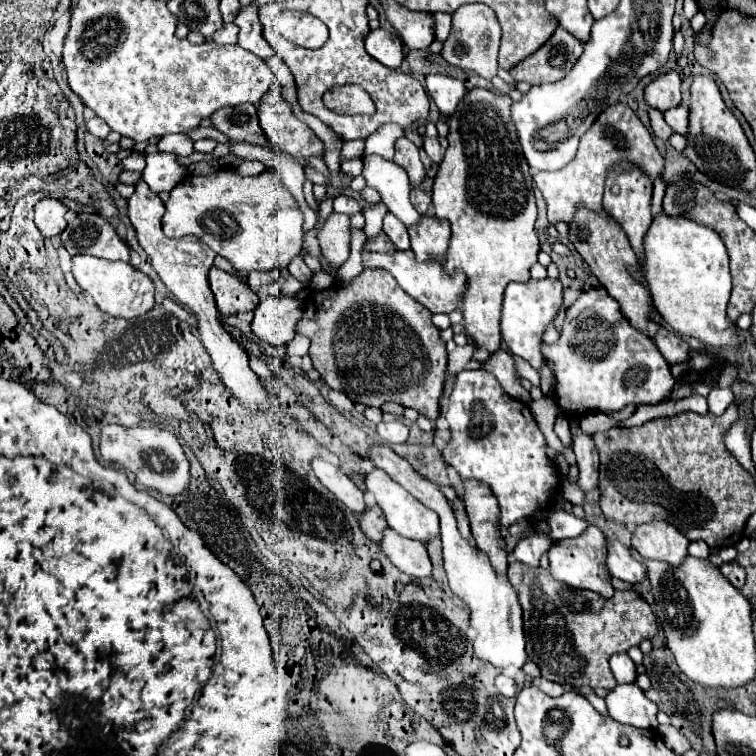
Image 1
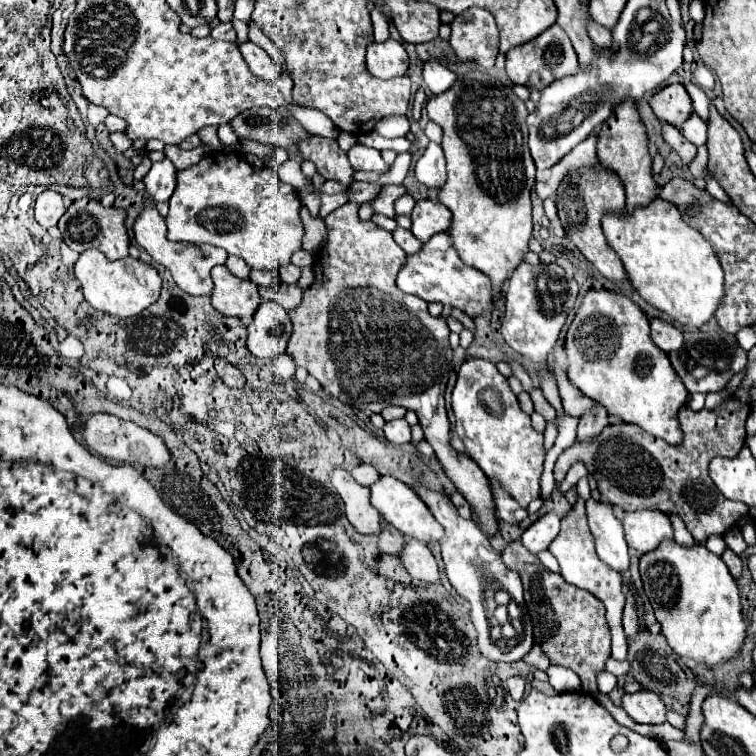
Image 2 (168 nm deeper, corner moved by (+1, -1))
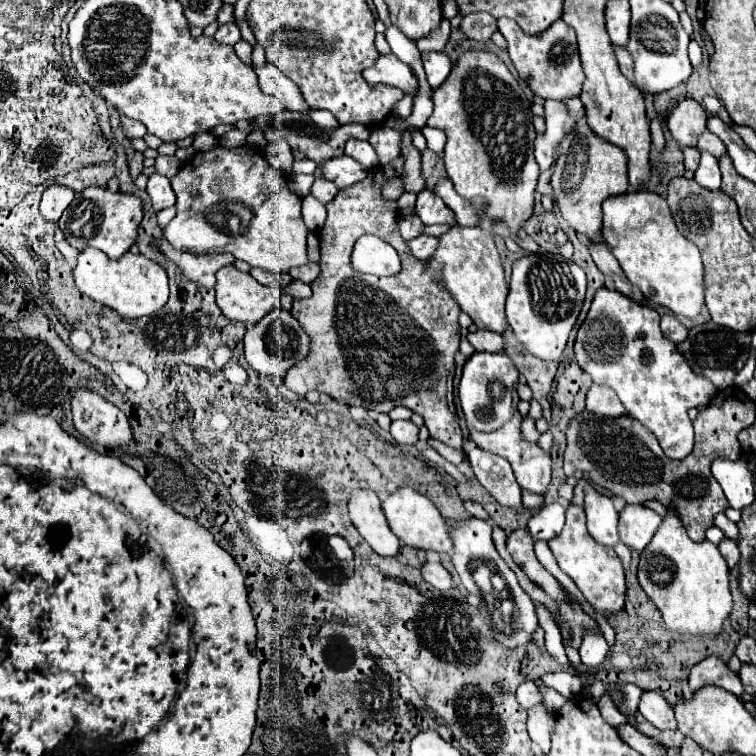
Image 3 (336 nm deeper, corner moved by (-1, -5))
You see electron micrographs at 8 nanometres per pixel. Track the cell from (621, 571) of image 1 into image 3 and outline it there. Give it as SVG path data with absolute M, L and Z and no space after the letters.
M587 485L585 513L591 537L605 547L615 547L619 543L619 531L617 531L619 513L615 511L611 497L605 497L599 491L595 491L591 485Z

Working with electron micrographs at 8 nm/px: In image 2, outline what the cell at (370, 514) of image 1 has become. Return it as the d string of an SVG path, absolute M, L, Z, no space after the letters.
M383 523L383 531L379 533L379 549L389 555L399 555L403 551L403 535L393 525Z

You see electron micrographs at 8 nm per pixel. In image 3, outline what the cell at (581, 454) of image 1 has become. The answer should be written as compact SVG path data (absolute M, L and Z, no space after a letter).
M593 385L587 393L587 411L599 417L621 417L625 415L625 407L605 385Z

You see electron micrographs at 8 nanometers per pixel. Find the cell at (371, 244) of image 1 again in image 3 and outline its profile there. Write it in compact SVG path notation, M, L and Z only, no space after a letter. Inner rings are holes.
M369 169L367 171L367 177L365 181L359 181L357 185L351 185L349 189L343 189L335 195L333 201L327 203L327 221L323 225L323 229L319 231L319 243L321 243L321 261L319 261L319 267L321 267L321 273L317 275L317 279L311 283L311 289L313 289L313 295L309 299L297 299L293 301L293 309L291 309L291 315L301 323L303 331L309 335L309 341L311 341L311 347L309 347L309 353L305 359L301 359L299 363L295 363L287 375L285 375L285 385L297 393L297 395L305 395L307 391L315 389L319 393L327 393L331 395L333 399L341 399L345 405L359 405L359 407L365 407L365 409L371 409L371 411L377 411L377 413L389 413L393 407L397 405L403 405L403 407L409 407L413 413L421 415L425 419L425 427L429 429L429 435L457 451L463 451L461 443L463 443L463 437L461 437L461 429L459 429L459 419L457 419L457 413L455 413L455 407L453 407L453 377L455 377L455 353L459 349L459 323L457 323L457 317L461 313L461 309L455 305L455 301L449 297L449 293L445 293L445 289L441 289L441 285L437 285L437 281L429 281L429 277L421 277L421 269L425 269L425 263L415 259L405 241L401 239L399 235L399 229L397 229L397 203L395 201L383 201L381 199L381 187L383 183L387 181L387 177L383 175L383 169ZM361 235L375 235L387 243L391 243L397 253L399 253L399 259L403 263L403 269L399 275L395 277L369 277L369 275L359 275L351 269L351 251L353 251L353 245L355 241L361 237Z

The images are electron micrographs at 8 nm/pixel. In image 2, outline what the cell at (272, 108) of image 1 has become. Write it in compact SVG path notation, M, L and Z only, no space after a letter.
M311 137L299 141L299 151L303 159L315 163L317 173L325 179L333 179L343 183L347 189L353 183L353 169L349 165L347 153L337 145L335 139L323 139L323 137Z

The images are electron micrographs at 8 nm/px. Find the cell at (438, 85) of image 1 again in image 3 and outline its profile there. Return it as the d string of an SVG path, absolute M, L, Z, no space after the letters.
M423 53L421 59L423 59L423 67L425 67L431 89L441 87L441 83L449 77L453 69L453 63L449 61L449 57L443 53Z

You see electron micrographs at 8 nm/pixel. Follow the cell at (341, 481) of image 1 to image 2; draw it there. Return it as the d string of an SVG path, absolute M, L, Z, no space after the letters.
M343 469L333 471L331 481L345 503L345 515L355 527L355 531L363 535L377 535L383 525L383 519L369 501L369 487L359 485L353 475Z

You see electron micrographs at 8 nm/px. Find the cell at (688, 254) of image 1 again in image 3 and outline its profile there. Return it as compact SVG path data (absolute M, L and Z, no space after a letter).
M635 191L625 193L619 197L609 197L603 201L603 239L611 253L617 257L623 273L627 279L641 289L647 301L653 301L657 305L663 305L671 309L675 315L683 317L697 317L705 305L705 269L701 261L701 253L697 245L693 245L689 239L685 239L667 207L667 201L651 191Z

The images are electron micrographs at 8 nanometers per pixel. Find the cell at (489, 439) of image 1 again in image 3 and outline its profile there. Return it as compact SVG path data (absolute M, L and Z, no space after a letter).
M473 353L465 367L459 383L459 401L467 421L469 439L483 451L501 455L511 463L517 483L537 495L545 495L551 483L551 455L537 443L529 443L521 433L523 417L517 411L517 381L519 373L503 353Z

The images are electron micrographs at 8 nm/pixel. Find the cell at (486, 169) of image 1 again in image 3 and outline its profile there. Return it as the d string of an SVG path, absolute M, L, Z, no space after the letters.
M467 51L455 63L449 81L445 81L441 89L433 91L433 103L435 109L427 125L443 129L447 135L443 159L447 175L453 181L457 193L469 201L473 197L483 197L487 205L481 211L481 223L483 225L505 223L511 235L517 237L517 231L525 225L525 221L533 213L533 193L539 177L539 167L533 157L535 127L531 121L533 117L531 101L527 99L519 79L515 79L509 73L505 63L497 55L483 51Z

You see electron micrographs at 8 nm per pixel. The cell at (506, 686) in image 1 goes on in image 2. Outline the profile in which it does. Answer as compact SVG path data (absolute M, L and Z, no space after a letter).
M511 677L509 681L507 681L507 687L509 687L509 693L511 693L511 697L515 699L515 701L521 701L521 697L523 697L523 691L525 691L525 679L523 677Z

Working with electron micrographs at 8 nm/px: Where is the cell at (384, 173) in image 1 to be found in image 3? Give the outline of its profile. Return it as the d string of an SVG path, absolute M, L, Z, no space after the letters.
M351 139L351 141L345 145L345 155L353 157L355 161L359 161L365 169L373 169L373 167L379 165L377 153L375 153L375 149L371 147L369 141L357 141L357 139Z

